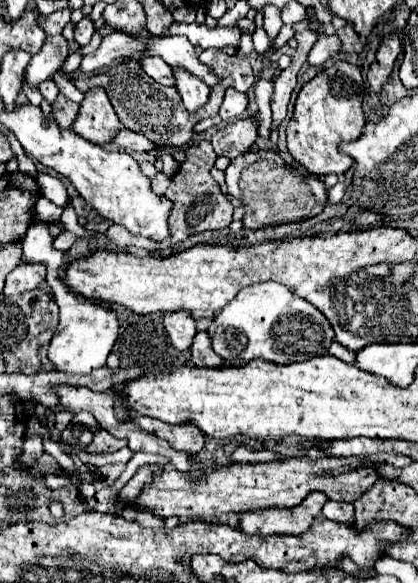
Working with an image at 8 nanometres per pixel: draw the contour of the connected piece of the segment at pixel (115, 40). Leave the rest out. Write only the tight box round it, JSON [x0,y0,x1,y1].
[80,31,144,75]

